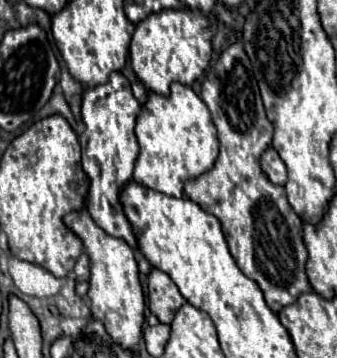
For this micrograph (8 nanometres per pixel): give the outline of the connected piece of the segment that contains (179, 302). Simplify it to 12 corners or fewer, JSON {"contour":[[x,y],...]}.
{"contour":[[160,269],[148,277],[148,307],[160,323],[172,323],[186,303]]}

